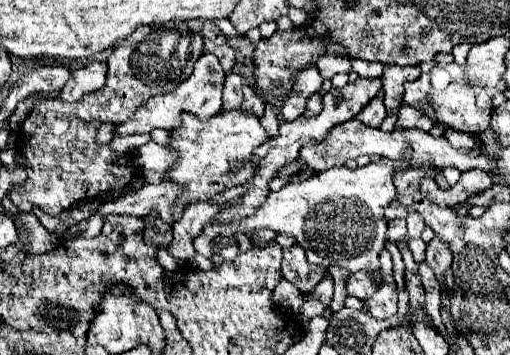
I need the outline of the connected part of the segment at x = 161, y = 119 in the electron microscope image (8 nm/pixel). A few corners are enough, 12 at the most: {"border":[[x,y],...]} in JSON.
{"border":[[203,53],[187,81],[151,97],[113,127],[125,137],[171,131],[181,113],[201,121],[221,111],[223,71]]}

